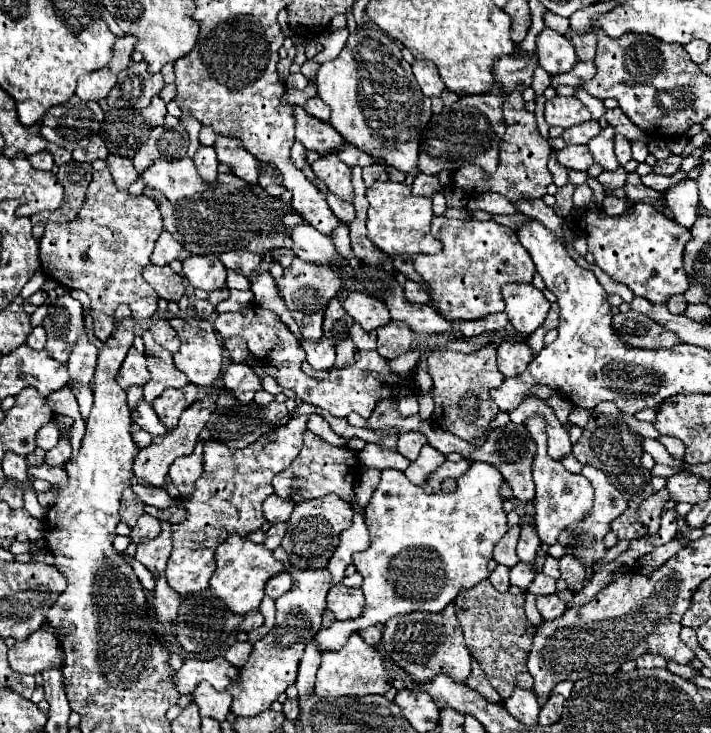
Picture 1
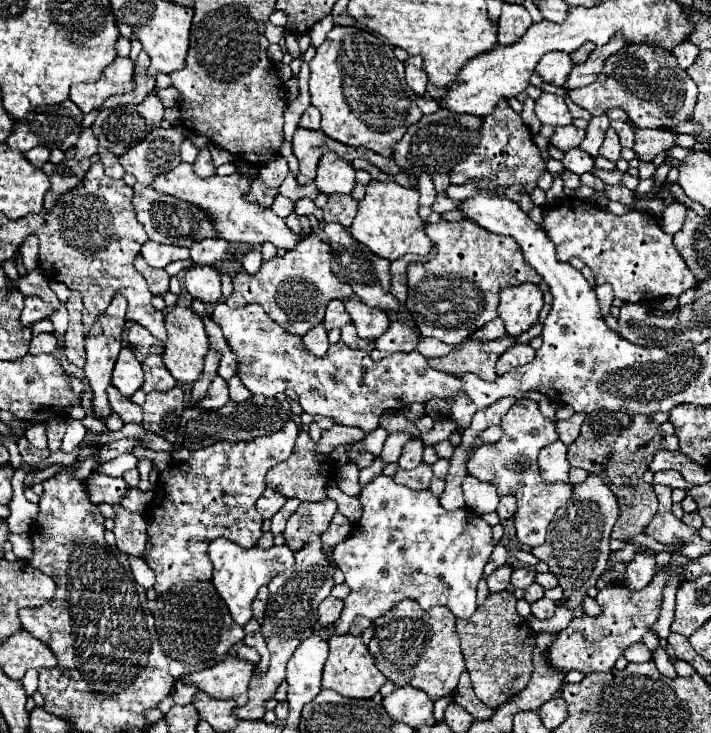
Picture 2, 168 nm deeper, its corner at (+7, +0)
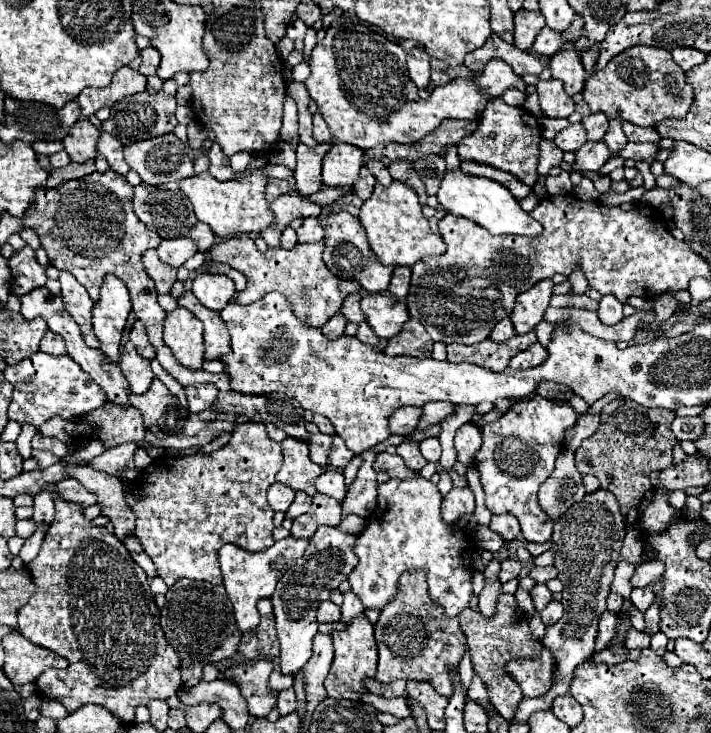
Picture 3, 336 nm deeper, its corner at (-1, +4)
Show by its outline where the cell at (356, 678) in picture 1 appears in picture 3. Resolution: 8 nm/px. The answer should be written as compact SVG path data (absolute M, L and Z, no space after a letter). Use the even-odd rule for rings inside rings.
M357 615L345 627L341 627L339 631L333 633L333 647L335 647L333 665L325 679L327 695L333 699L357 701L361 695L365 695L363 679L375 677L375 669L377 669L377 643L373 637L373 625L369 623L369 619L365 615Z

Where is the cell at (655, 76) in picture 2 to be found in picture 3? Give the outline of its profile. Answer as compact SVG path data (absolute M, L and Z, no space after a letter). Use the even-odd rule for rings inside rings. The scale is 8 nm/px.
M631 47L613 57L603 69L587 77L583 97L591 113L605 113L609 119L629 121L639 127L653 127L667 117L685 117L693 101L693 89L685 81L669 51L657 47Z

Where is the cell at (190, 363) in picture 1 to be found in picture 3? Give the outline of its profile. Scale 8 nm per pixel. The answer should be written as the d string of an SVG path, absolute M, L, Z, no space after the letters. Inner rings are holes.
M177 307L175 311L167 313L163 325L163 341L183 367L201 369L201 363L205 361L203 323L199 323L191 311Z

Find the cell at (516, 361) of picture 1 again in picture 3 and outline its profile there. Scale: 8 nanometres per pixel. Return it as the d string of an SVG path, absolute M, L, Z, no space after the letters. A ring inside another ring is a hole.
M533 343L529 349L517 353L517 355L511 359L509 367L513 367L513 369L531 369L531 367L541 365L545 359L547 359L547 349L541 347L539 343Z

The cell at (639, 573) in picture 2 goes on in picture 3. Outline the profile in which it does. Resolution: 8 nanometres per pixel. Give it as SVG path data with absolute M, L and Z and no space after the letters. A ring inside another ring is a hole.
M649 585L649 587L643 587L643 589L633 589L631 601L633 601L633 607L635 607L635 609L639 609L641 613L645 613L645 611L651 607L651 603L653 603L651 585Z

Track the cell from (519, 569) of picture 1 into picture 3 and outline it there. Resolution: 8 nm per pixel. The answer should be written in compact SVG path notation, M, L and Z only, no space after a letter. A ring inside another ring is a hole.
M553 565L551 567L533 567L531 569L531 577L537 583L547 583L549 579L555 579L557 577L557 569Z

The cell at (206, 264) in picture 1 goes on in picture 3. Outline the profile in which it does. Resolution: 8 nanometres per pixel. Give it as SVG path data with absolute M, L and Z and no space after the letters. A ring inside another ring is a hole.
M199 273L193 279L191 291L195 297L211 311L221 311L235 295L235 285L229 277L225 275L209 275L209 273Z

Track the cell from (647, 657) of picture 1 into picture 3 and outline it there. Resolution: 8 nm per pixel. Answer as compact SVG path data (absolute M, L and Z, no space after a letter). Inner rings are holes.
M629 627L625 633L625 647L627 649L645 649L645 647L649 647L649 635Z

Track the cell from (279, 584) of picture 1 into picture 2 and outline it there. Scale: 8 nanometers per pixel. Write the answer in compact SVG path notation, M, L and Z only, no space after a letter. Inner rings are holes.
M261 587L255 601L253 601L253 617L263 623L263 613L265 613L265 607L267 607L267 597L269 597L269 589L267 587Z

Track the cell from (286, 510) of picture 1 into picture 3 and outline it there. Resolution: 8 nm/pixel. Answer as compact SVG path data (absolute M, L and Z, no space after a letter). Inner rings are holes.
M273 483L269 487L267 499L269 499L269 505L273 507L273 511L283 511L285 513L289 509L289 505L293 503L293 499L295 499L295 491L289 485Z

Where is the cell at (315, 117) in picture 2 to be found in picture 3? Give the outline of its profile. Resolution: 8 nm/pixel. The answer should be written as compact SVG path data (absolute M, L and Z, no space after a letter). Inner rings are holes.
M319 113L313 117L313 137L317 143L327 143L333 139L327 129L327 123L323 121L323 117L319 117Z

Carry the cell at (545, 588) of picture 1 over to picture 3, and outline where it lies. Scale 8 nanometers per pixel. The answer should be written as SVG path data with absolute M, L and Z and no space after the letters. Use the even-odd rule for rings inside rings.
M541 583L541 585L535 585L531 589L531 597L533 597L533 605L535 605L535 611L543 611L547 607L547 603L551 601L551 591Z

